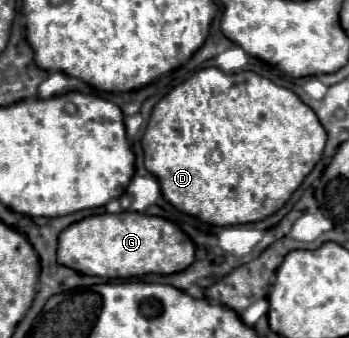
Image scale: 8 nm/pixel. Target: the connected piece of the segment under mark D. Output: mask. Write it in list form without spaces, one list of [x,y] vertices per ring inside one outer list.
[[[217,67],[199,69],[171,89],[155,107],[141,145],[145,167],[161,185],[163,197],[185,215],[209,225],[245,225],[279,211],[321,159],[327,133],[315,111],[293,91],[253,73],[223,73]]]

